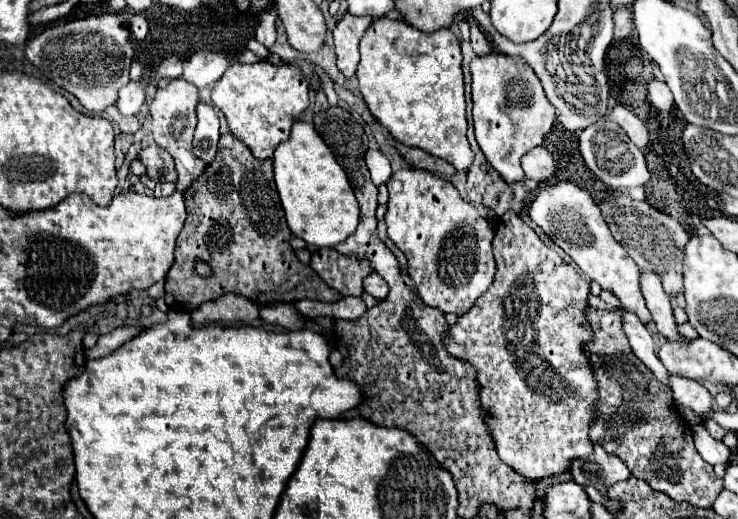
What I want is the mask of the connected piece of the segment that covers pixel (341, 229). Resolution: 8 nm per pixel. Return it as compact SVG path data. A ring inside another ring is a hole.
M296 121L290 137L276 147L272 159L276 189L292 235L306 241L310 247L336 247L346 241L358 225L360 207L344 169L314 131L314 125Z

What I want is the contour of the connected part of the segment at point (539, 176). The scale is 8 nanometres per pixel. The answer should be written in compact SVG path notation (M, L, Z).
M536 147L522 157L522 169L532 181L548 181L556 175L556 157L546 147Z

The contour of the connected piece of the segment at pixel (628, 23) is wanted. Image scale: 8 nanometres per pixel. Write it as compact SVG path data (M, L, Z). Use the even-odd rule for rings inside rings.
M618 7L618 11L613 14L615 30L614 40L621 41L626 39L630 33L632 33L632 27L634 27L634 21L632 21L632 13L628 7Z

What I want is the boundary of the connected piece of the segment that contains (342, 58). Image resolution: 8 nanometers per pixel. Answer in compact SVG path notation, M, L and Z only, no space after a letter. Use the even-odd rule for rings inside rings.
M346 13L334 27L332 35L334 35L334 51L338 55L338 67L340 71L350 77L356 73L358 61L360 61L360 53L358 53L358 43L364 35L364 31L368 29L368 25L372 23L372 19L360 17L360 15L350 15Z

